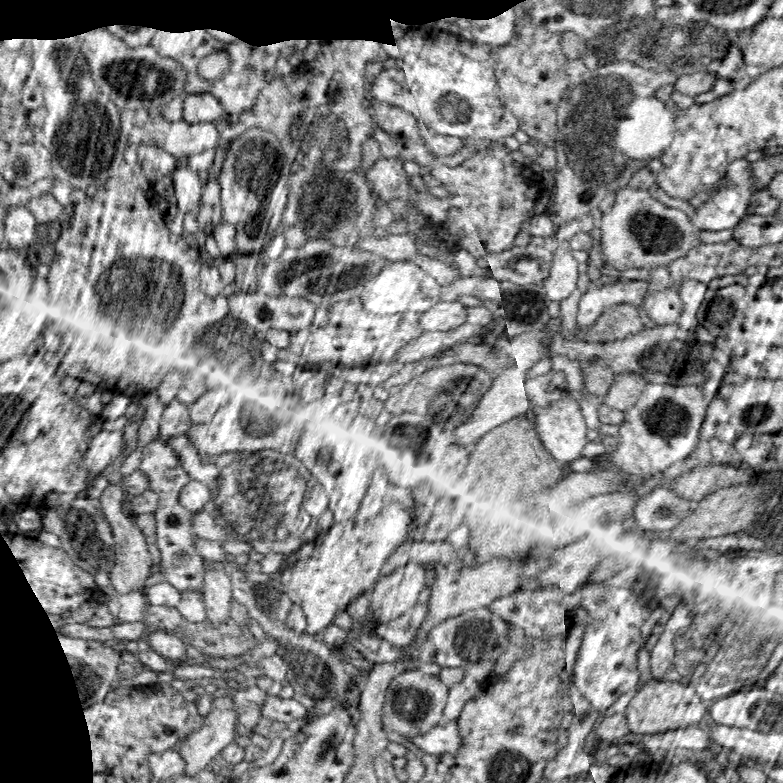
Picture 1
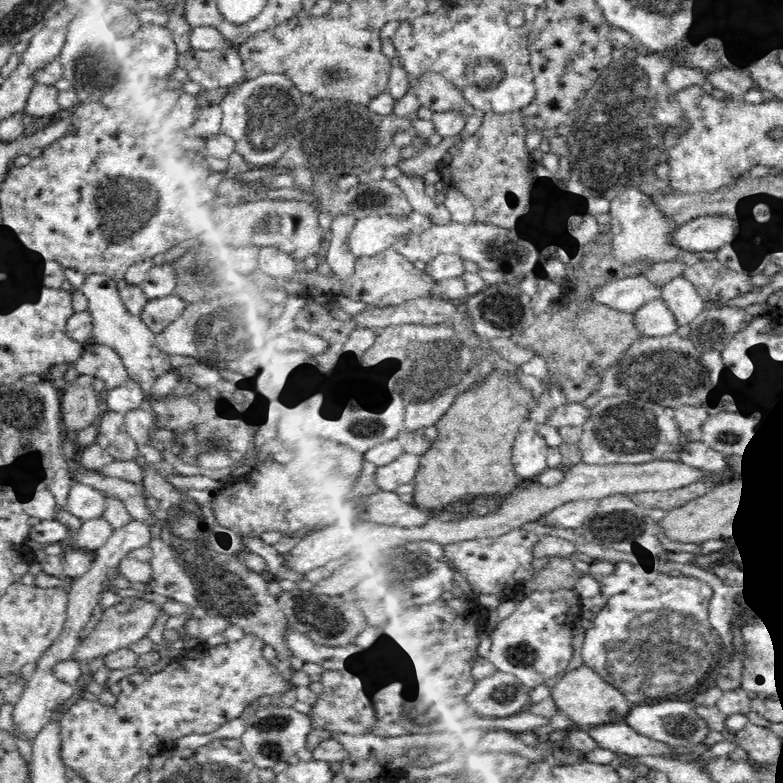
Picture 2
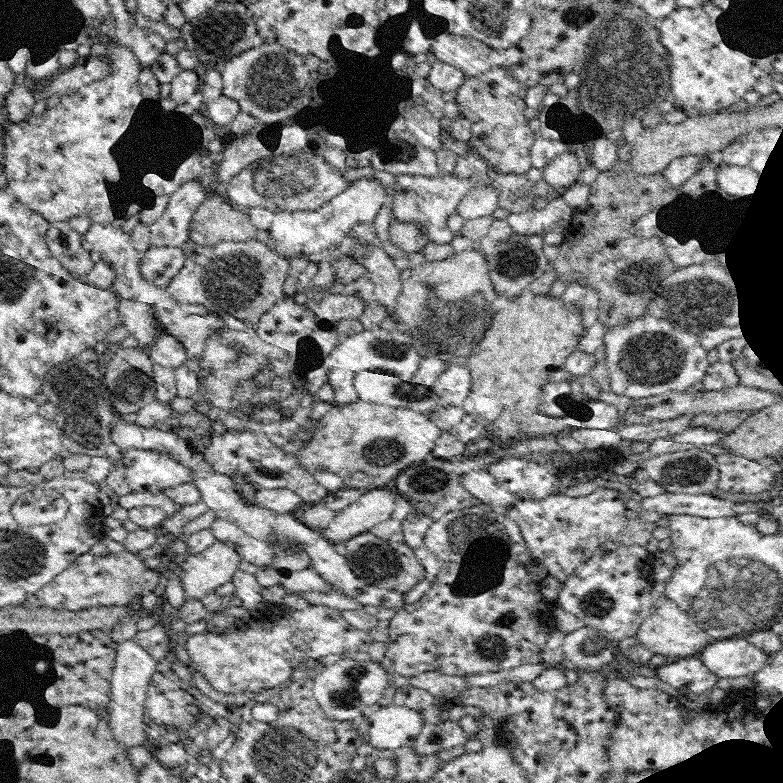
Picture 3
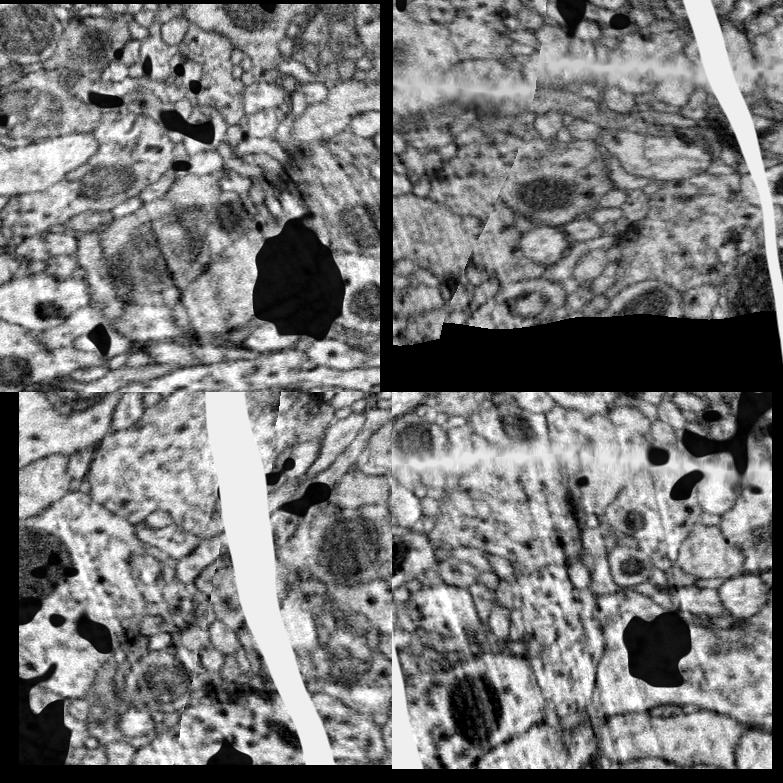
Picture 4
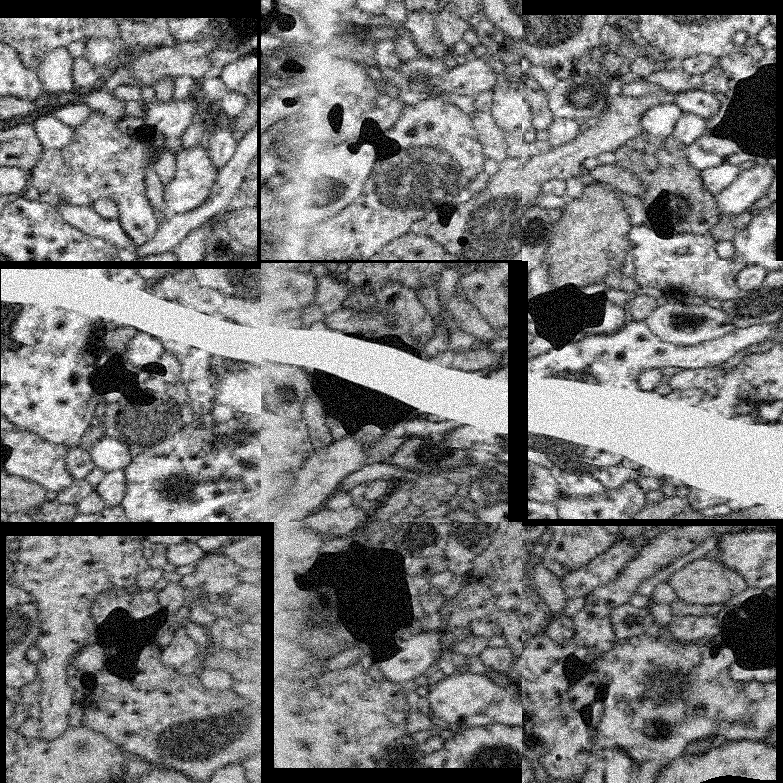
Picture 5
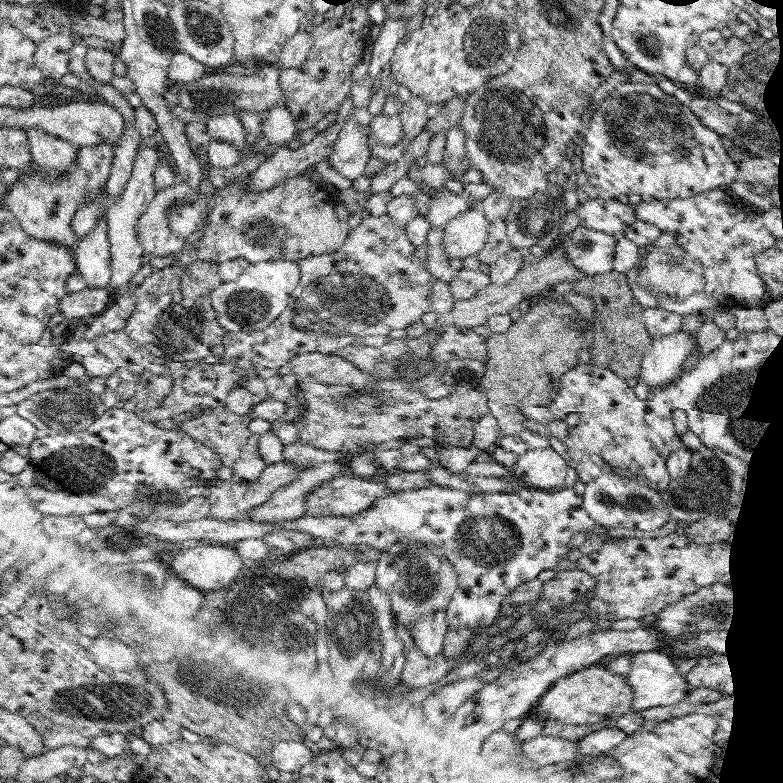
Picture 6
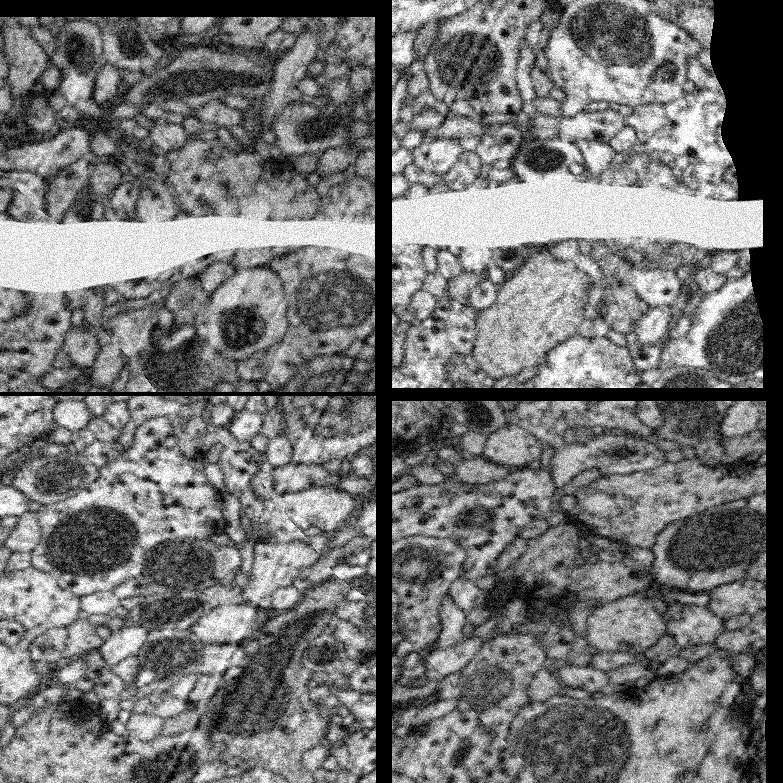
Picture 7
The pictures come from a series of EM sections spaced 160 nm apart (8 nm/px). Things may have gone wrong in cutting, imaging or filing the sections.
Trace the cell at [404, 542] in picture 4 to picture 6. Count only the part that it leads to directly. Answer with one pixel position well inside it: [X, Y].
[288, 757]

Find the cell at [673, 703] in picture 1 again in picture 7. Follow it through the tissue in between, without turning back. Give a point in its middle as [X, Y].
[632, 624]

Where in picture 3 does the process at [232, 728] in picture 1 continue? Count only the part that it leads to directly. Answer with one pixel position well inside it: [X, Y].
[201, 575]

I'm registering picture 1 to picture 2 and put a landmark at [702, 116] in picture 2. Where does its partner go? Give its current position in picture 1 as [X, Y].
[682, 115]

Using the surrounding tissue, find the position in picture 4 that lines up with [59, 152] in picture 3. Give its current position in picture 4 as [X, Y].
[141, 455]

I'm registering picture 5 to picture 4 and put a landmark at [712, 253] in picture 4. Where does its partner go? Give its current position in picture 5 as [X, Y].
[350, 753]

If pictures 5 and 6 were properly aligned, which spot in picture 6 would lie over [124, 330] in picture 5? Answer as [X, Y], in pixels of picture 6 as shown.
[60, 337]

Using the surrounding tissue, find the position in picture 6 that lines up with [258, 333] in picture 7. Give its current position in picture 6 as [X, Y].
[261, 324]

